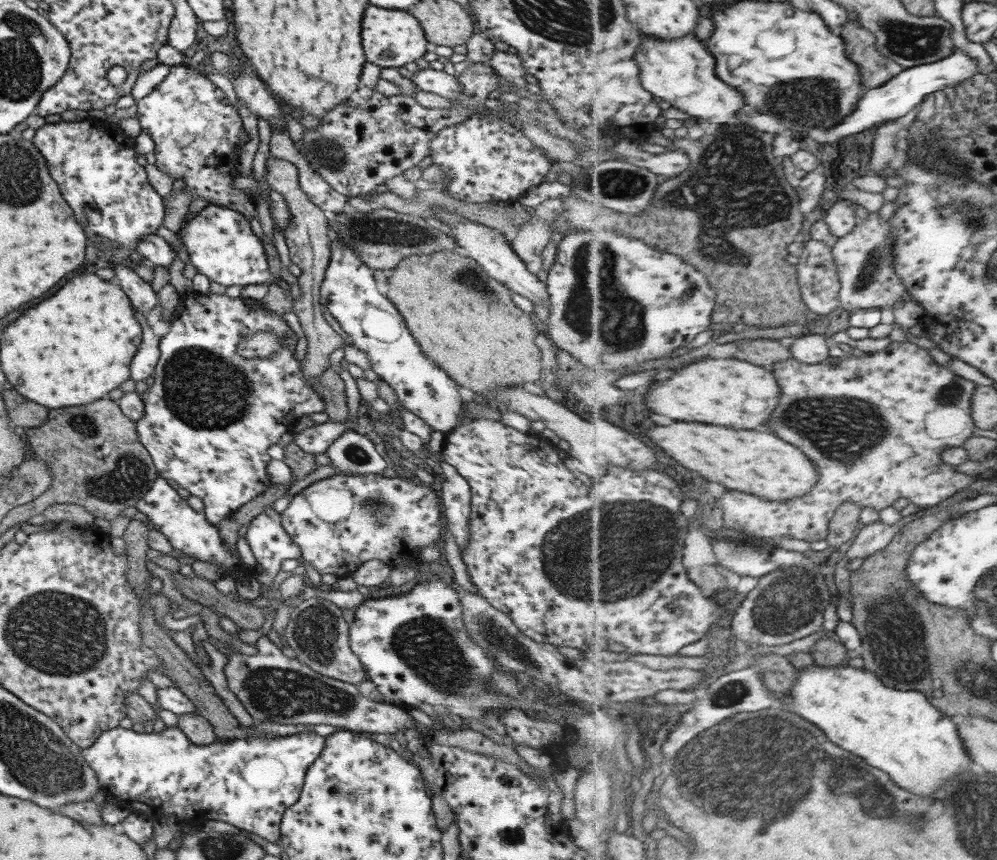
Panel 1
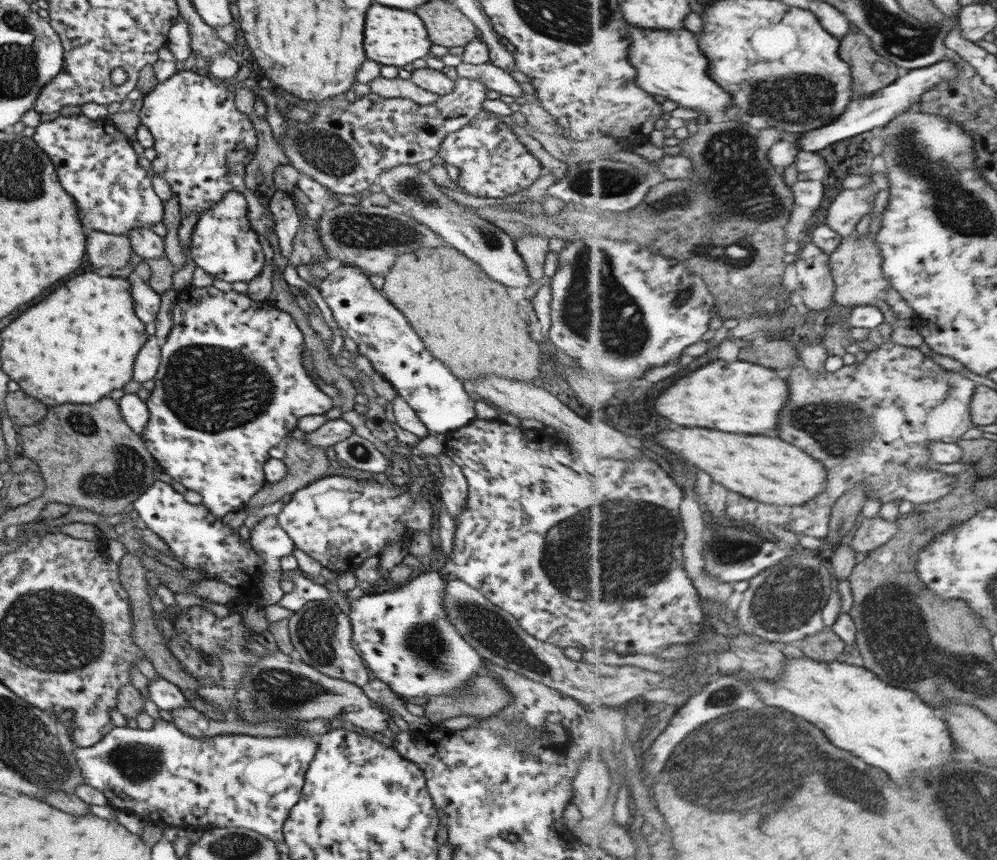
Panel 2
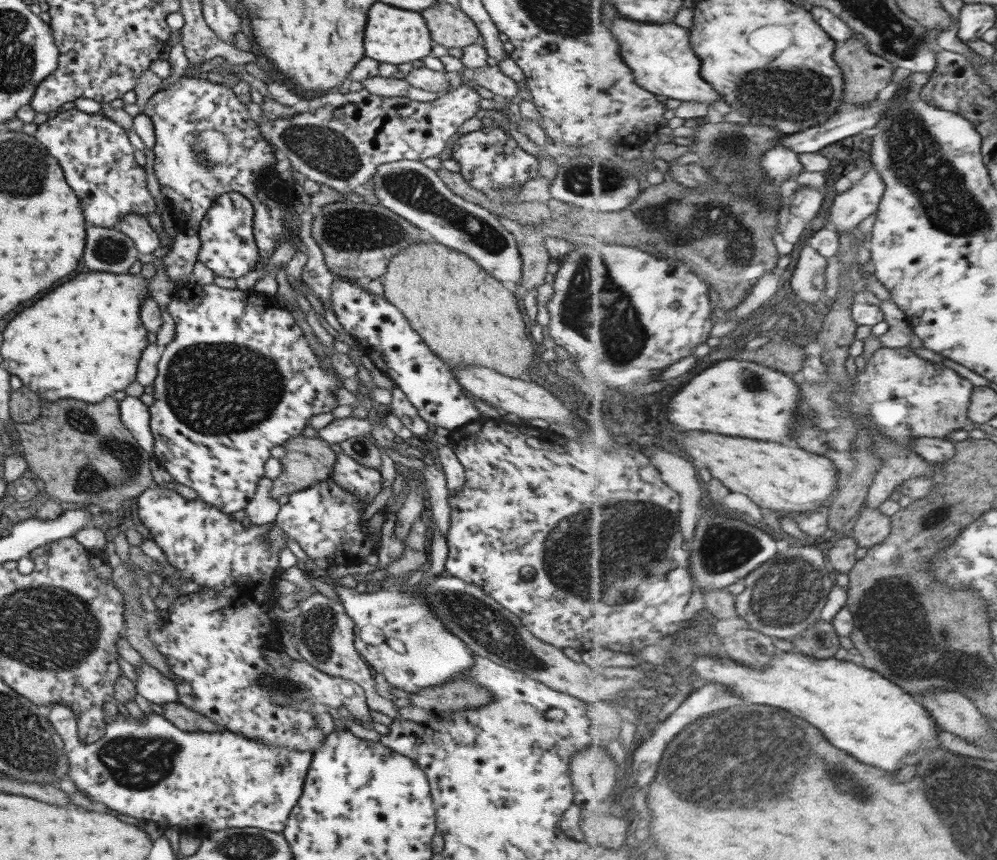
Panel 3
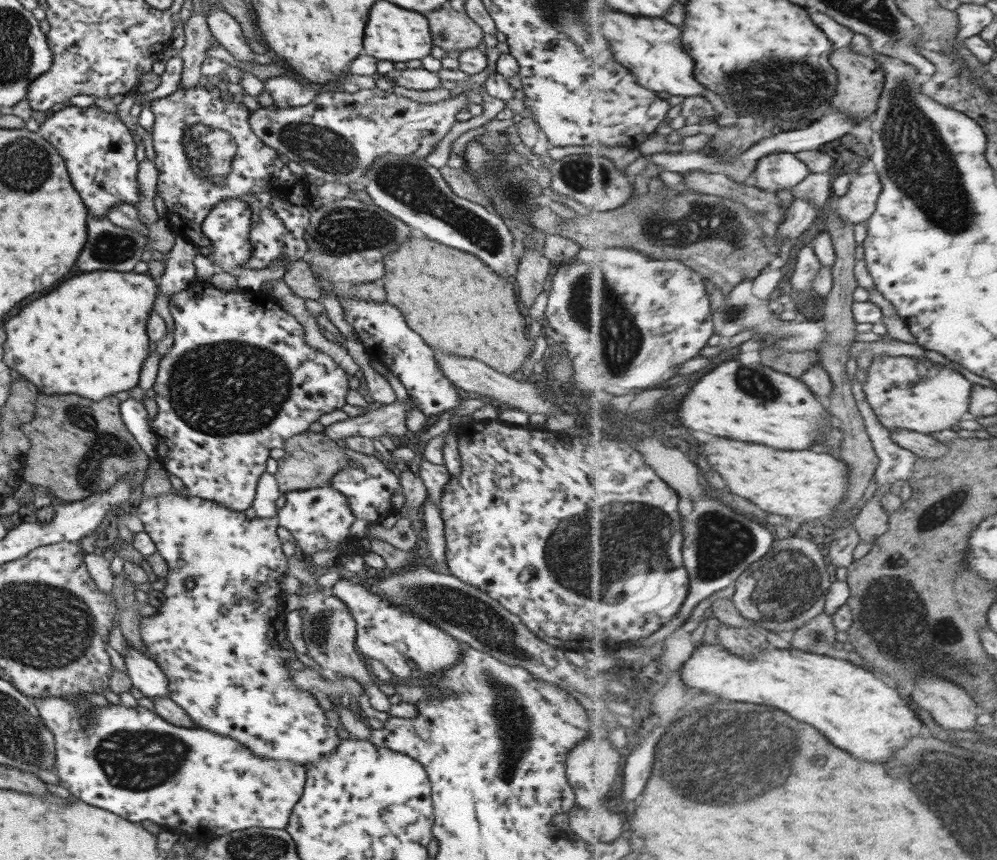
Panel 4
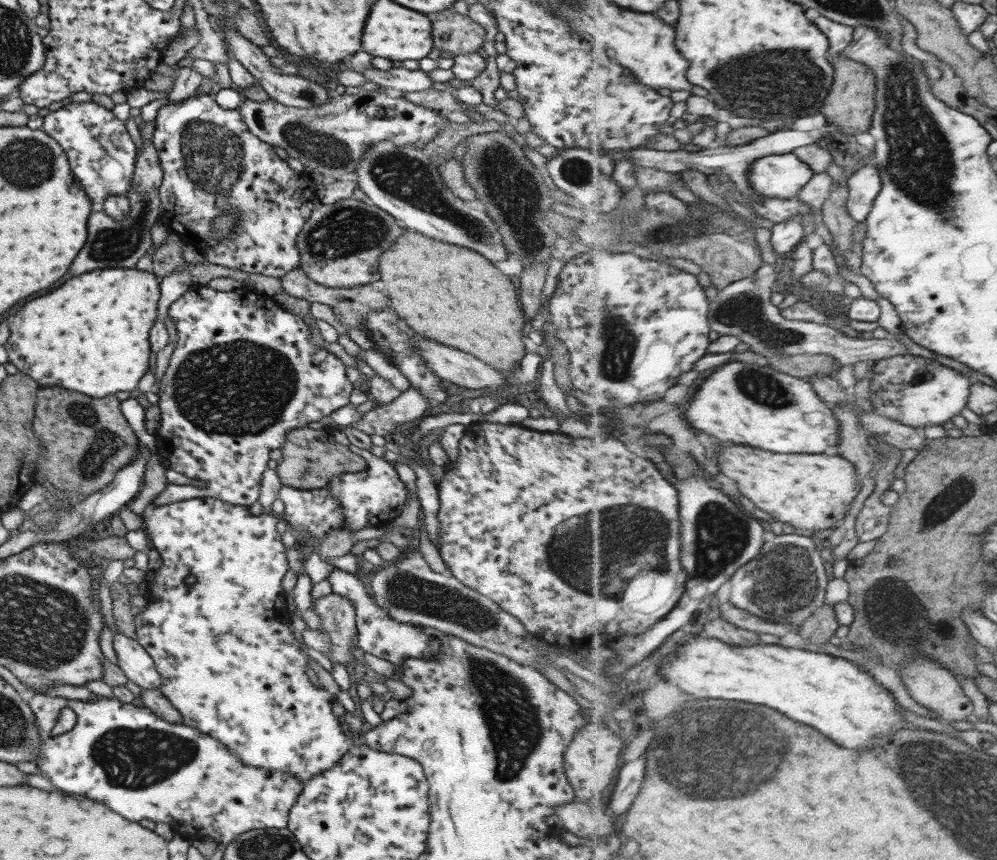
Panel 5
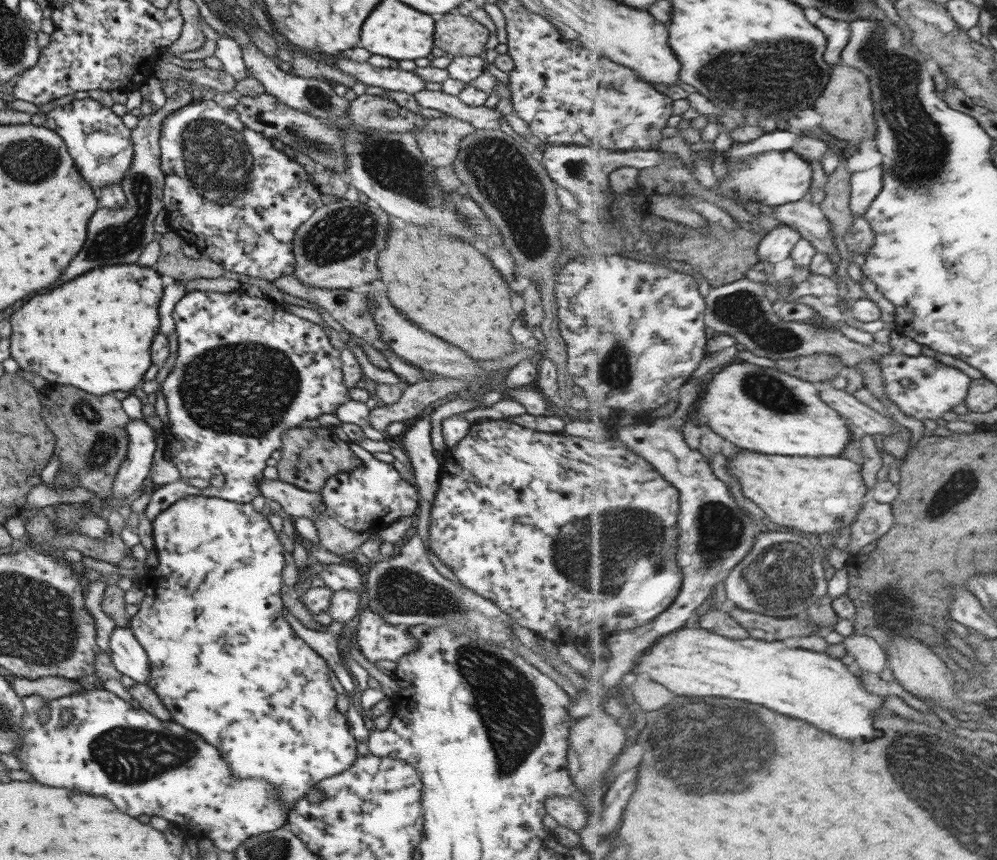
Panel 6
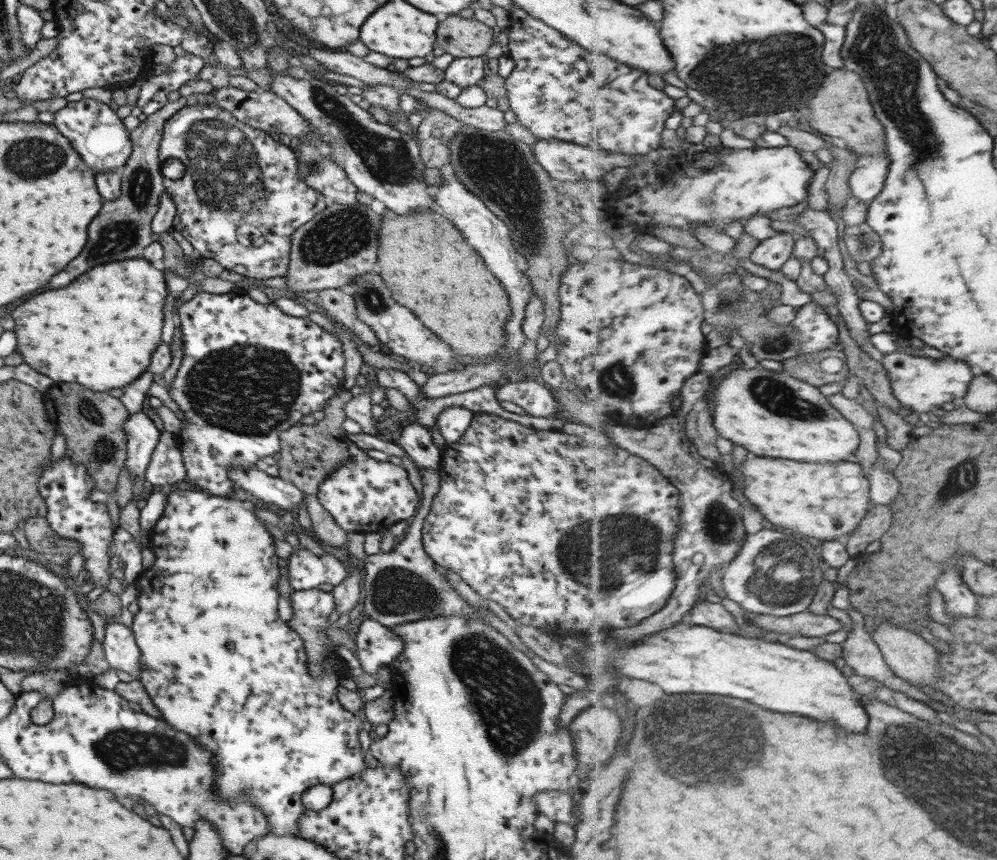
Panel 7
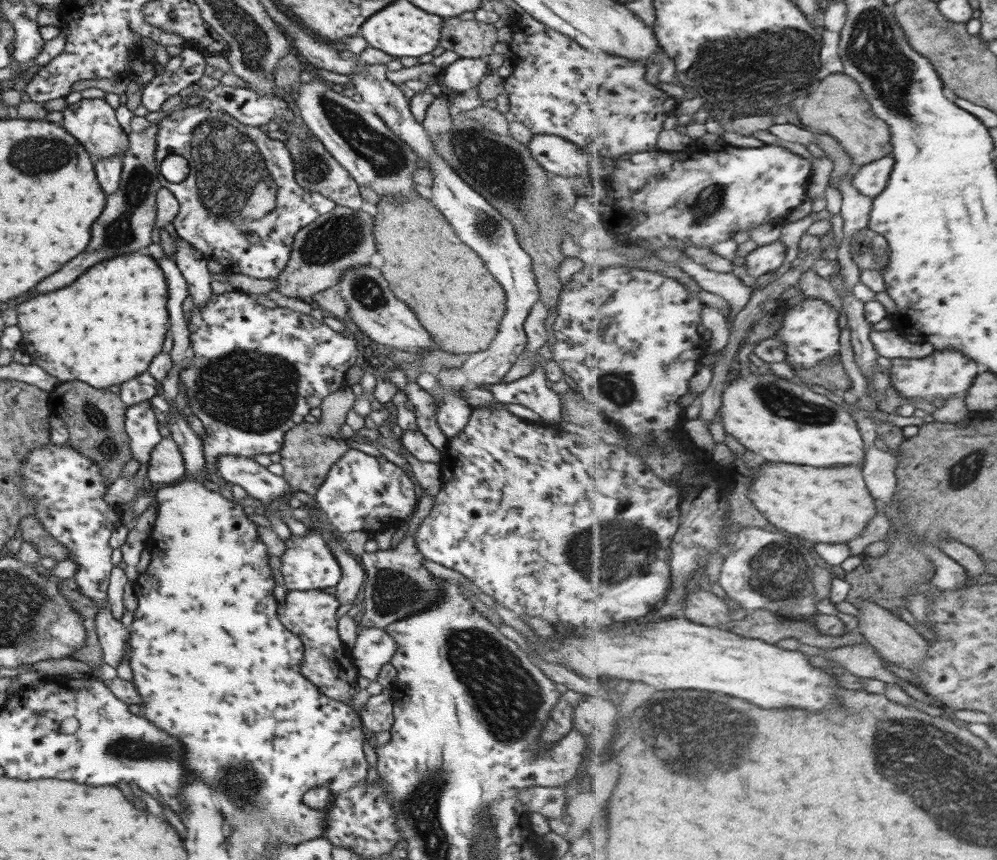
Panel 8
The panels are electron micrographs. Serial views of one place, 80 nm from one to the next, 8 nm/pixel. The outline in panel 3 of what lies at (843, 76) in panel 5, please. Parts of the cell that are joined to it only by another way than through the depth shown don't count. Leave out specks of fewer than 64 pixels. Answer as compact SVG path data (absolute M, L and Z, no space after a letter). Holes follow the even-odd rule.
M851 38L840 44L834 52L834 59L845 72L846 86L842 102L847 104L870 104L877 98L877 94L887 88L894 78L896 67L886 58L879 57L869 49L865 39Z

